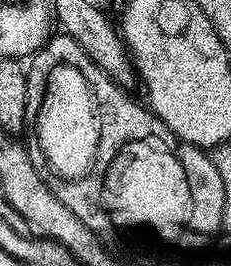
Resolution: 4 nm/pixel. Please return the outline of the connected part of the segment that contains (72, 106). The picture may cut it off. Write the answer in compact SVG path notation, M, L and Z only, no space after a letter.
M54 70L54 78L50 78L50 94L46 94L46 106L42 109L42 122L32 122L33 133L42 130L42 143L37 145L40 150L46 146L46 151L41 153L45 165L58 166L62 174L82 174L86 166L90 166L90 158L96 161L94 143L98 139L98 118L94 118L94 106L90 106L90 90L86 90L86 82L82 82L82 74L78 70Z

